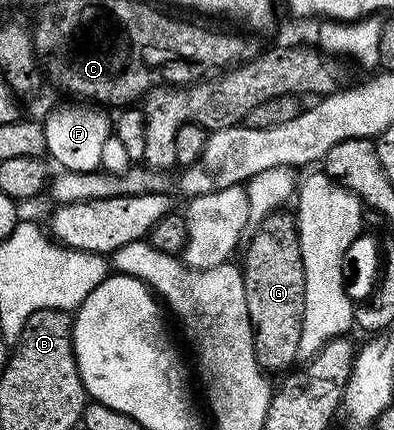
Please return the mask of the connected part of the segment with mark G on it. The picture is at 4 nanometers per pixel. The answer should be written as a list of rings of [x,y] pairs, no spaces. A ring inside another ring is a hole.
[[[277,210],[268,215],[253,232],[253,236],[247,246],[241,271],[245,282],[245,302],[249,311],[251,329],[254,330],[254,354],[259,368],[274,374],[288,371],[294,360],[298,359],[301,326],[304,324],[305,310],[305,276],[303,260],[297,247],[297,230],[294,226],[294,217],[283,214]]]

